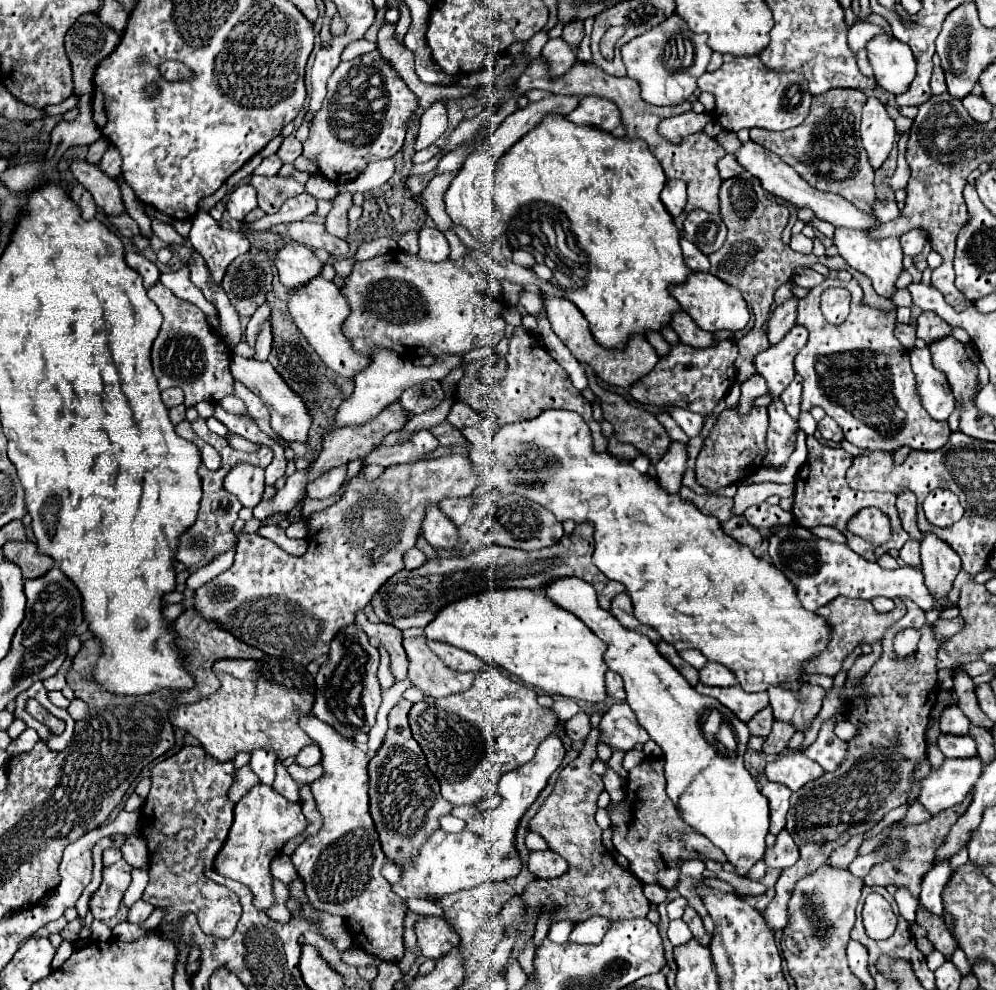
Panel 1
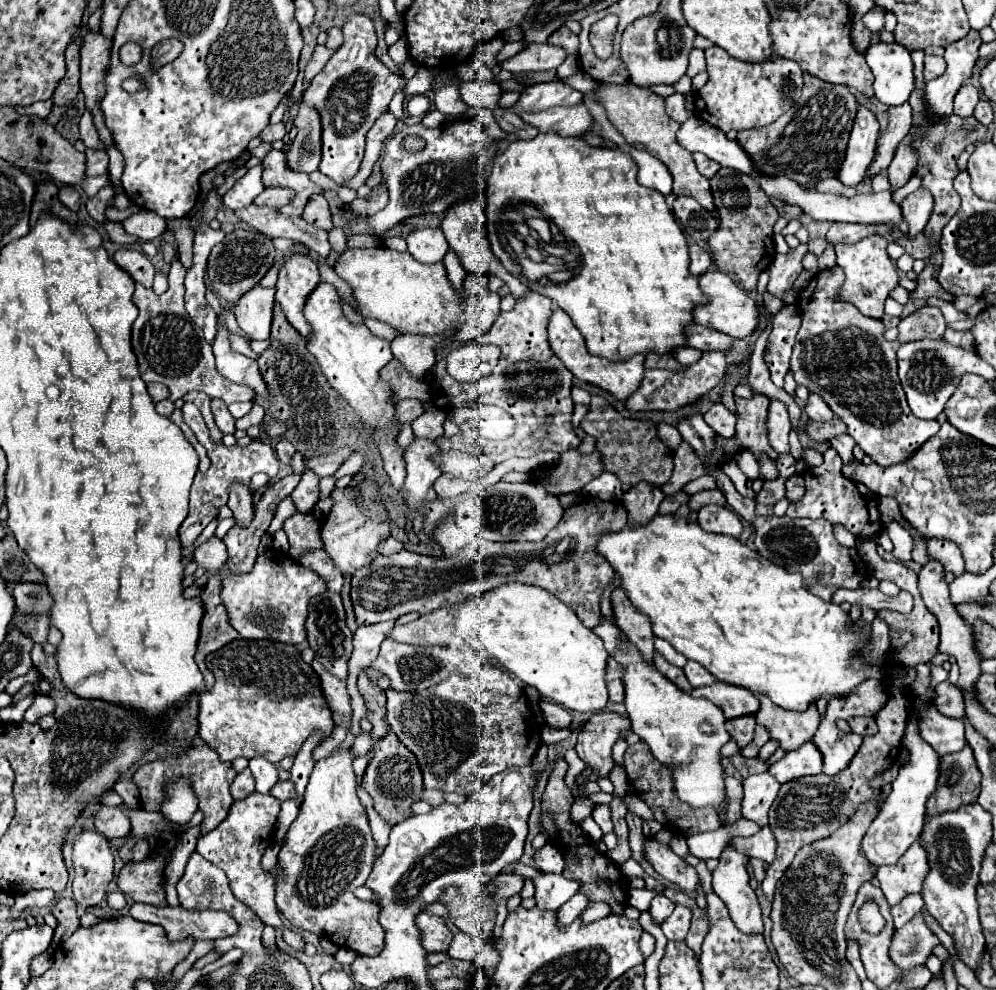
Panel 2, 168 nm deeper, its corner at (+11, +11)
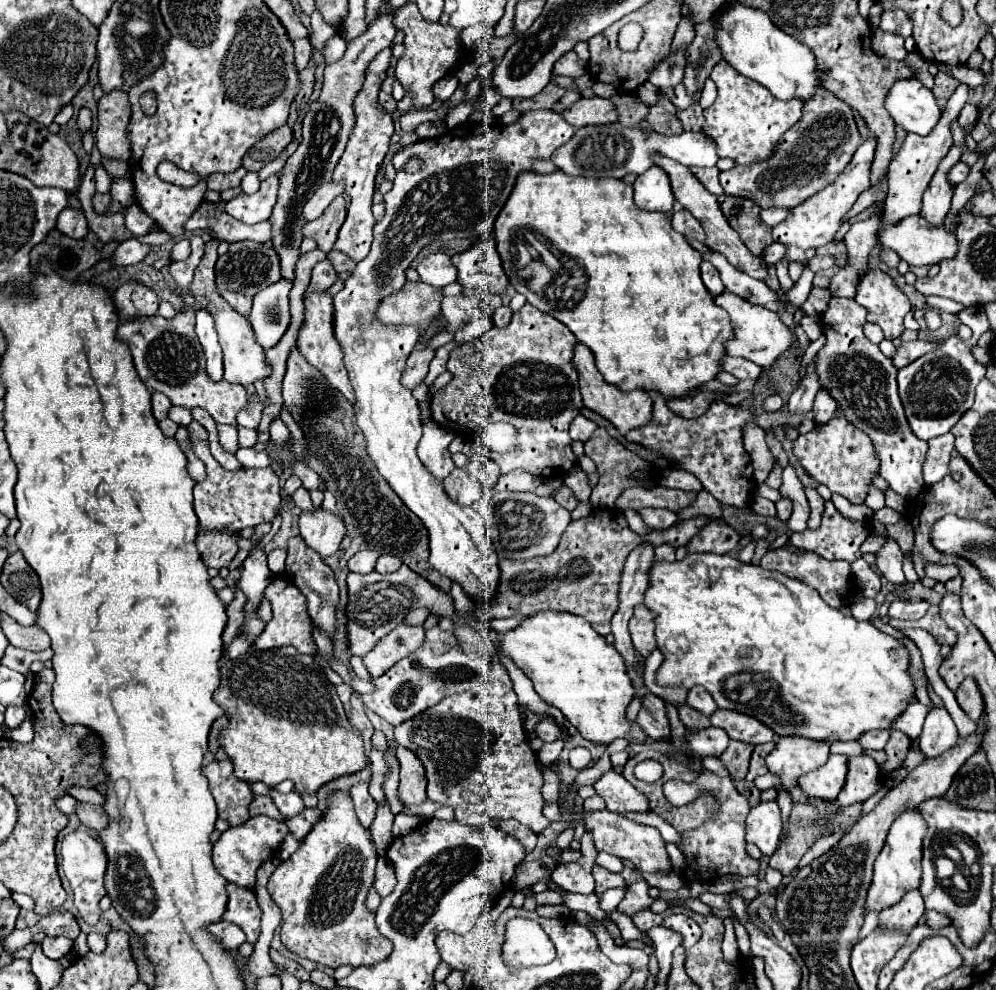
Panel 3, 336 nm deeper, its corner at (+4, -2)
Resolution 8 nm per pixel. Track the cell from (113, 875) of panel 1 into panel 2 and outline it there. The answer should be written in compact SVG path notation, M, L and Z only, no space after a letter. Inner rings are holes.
M82 830L74 840L72 862L76 874L72 882L74 900L84 908L104 902L114 868L108 840L96 830Z

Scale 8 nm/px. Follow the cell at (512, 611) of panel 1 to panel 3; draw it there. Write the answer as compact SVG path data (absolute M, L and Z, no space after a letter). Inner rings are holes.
M551 609L533 613L515 629L499 633L497 651L509 657L533 681L537 695L557 707L585 739L605 745L617 737L645 741L641 727L625 719L625 709L635 691L623 657L583 617Z

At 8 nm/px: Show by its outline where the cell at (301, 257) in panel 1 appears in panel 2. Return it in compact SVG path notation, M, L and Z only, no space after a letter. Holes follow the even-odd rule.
M292 256L280 270L276 282L276 302L282 306L286 320L308 340L312 334L310 324L304 318L304 304L310 292L320 282L318 266L310 256Z

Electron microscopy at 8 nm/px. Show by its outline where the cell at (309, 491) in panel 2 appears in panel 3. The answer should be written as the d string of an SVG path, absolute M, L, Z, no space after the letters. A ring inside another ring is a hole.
M319 505L319 507L313 507L311 511L301 513L299 531L303 541L311 549L315 549L323 557L329 557L339 549L339 543L345 535L345 525L335 513Z

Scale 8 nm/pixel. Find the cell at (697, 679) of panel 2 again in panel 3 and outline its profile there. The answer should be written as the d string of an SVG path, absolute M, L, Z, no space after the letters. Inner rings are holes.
M693 687L687 693L687 705L701 711L701 713L705 713L705 715L711 715L717 709L715 701L711 699L711 695L703 687Z

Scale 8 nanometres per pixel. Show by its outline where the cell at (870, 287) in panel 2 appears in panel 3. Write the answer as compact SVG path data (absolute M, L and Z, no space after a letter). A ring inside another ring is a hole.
M869 269L865 275L861 275L855 301L867 307L867 319L883 329L885 339L897 339L903 333L903 317L911 311L911 303L889 273Z

